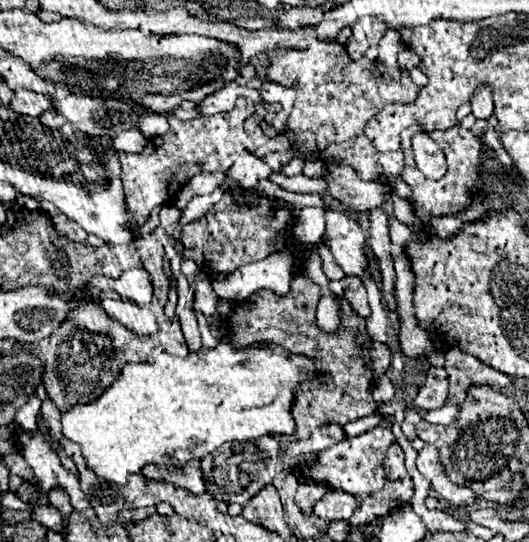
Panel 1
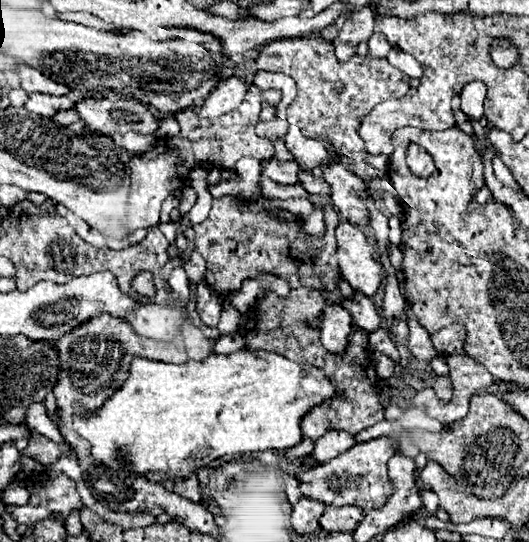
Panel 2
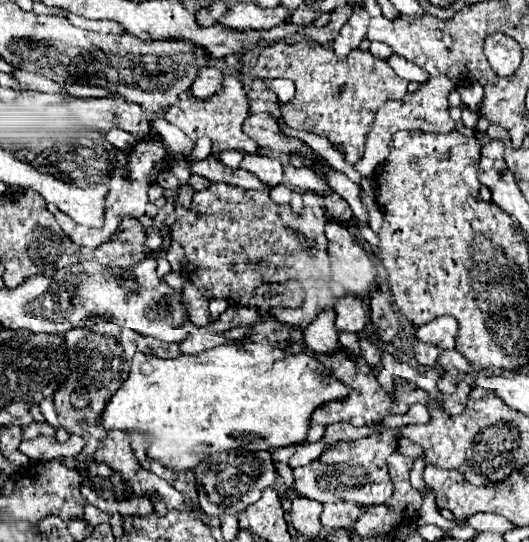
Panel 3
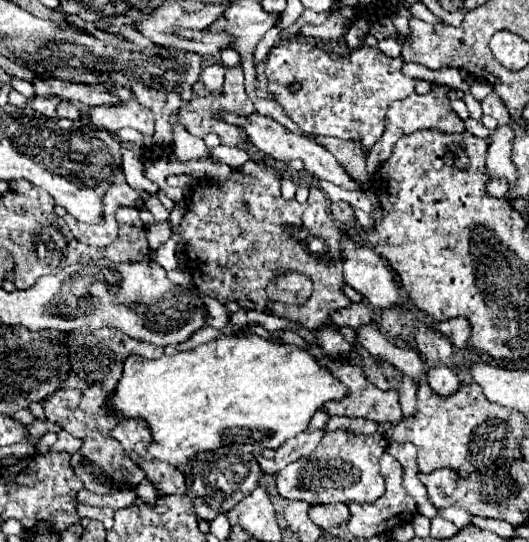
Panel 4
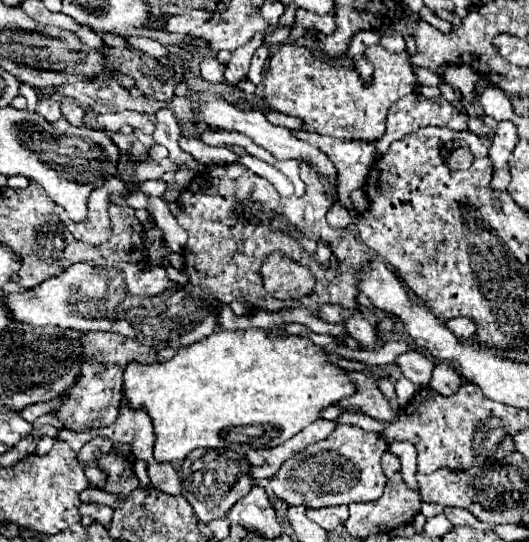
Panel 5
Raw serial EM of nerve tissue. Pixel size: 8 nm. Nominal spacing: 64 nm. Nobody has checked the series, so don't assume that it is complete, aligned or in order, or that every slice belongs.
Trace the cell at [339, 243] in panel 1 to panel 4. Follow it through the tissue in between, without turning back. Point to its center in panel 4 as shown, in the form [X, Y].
[366, 273]

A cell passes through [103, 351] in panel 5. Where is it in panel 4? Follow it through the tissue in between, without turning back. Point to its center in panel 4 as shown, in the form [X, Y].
[96, 361]

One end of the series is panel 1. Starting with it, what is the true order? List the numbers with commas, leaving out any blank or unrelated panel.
1, 2, 3, 4, 5

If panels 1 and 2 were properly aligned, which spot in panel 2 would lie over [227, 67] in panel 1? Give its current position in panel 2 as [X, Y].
[223, 55]

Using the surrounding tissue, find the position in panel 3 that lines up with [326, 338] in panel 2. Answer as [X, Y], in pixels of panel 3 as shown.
[311, 332]

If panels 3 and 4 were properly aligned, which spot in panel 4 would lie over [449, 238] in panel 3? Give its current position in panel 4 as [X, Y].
[457, 239]

